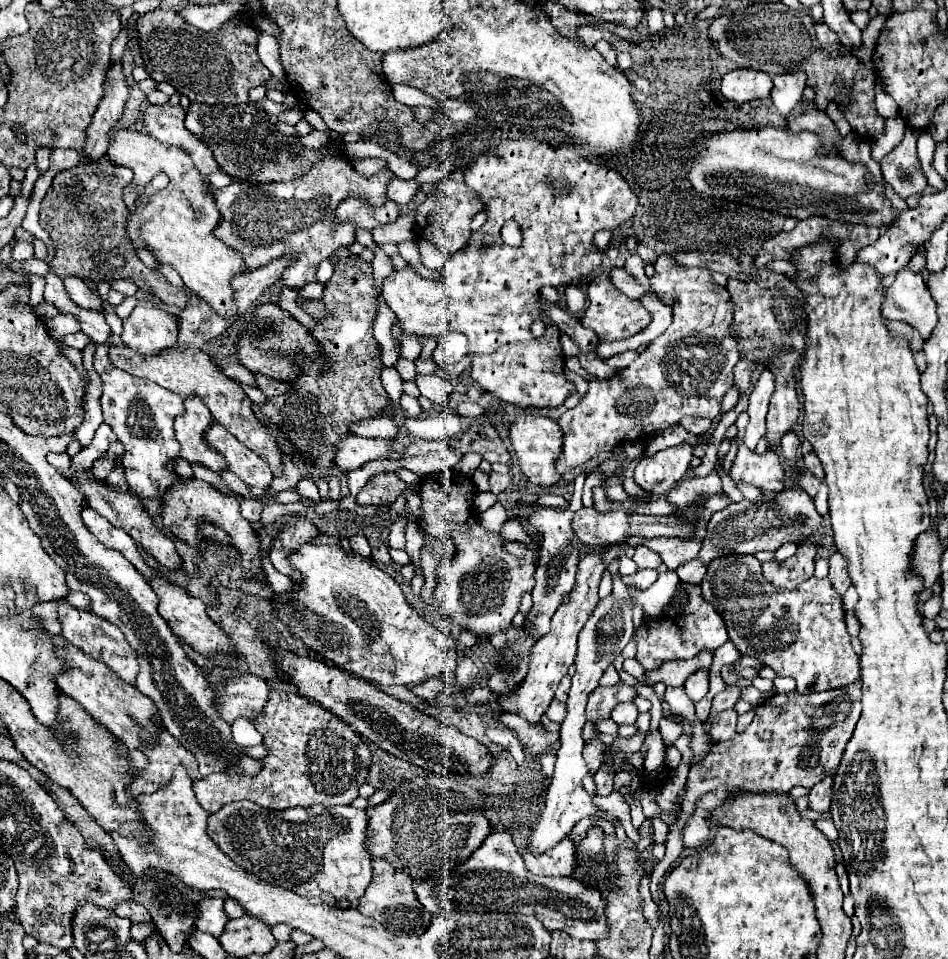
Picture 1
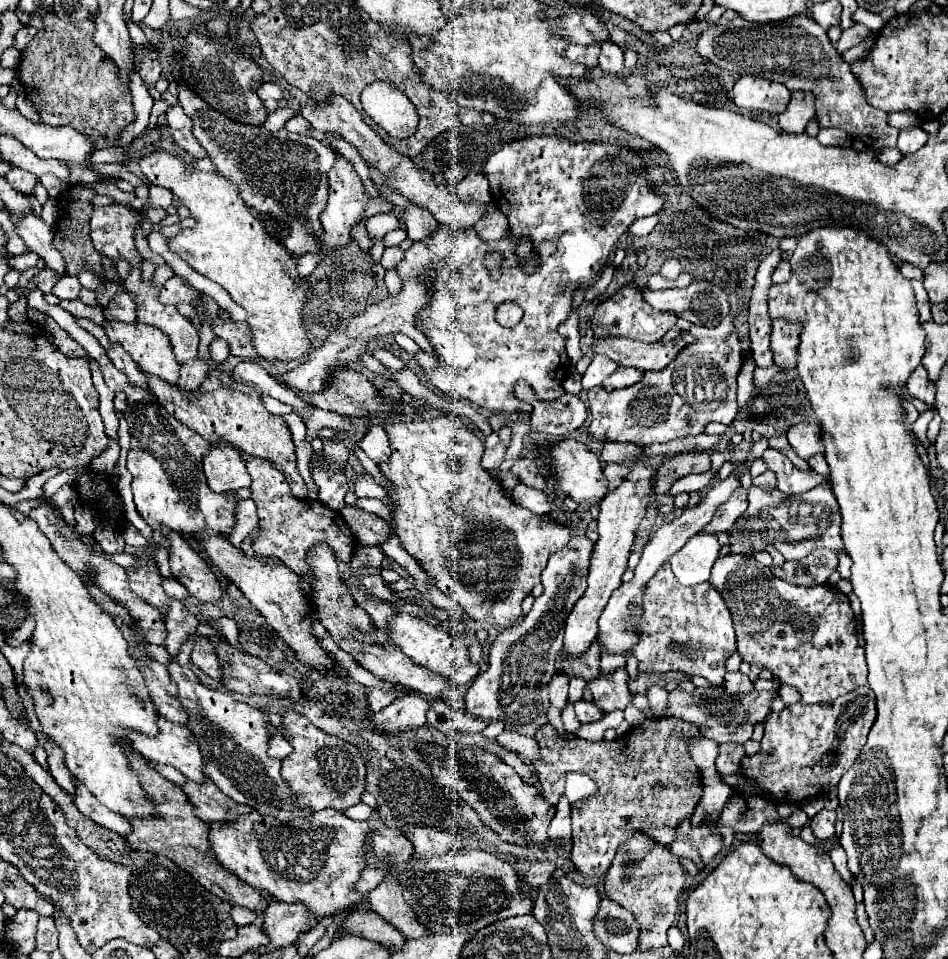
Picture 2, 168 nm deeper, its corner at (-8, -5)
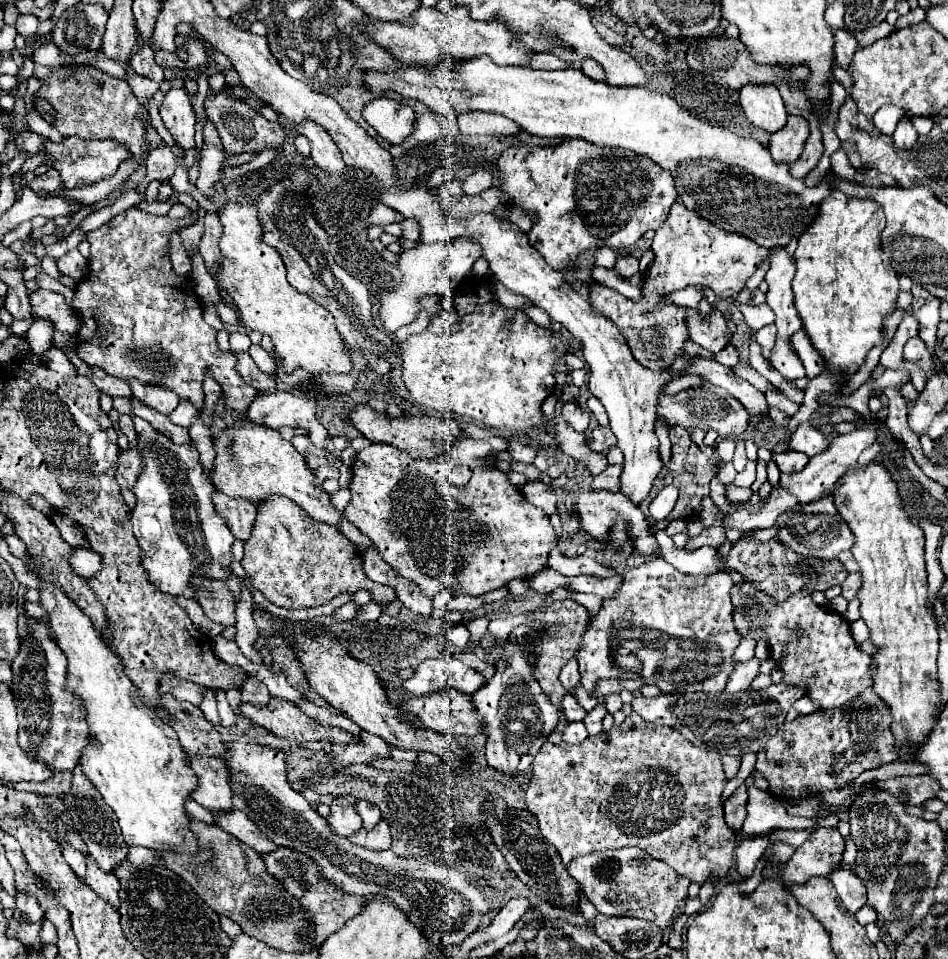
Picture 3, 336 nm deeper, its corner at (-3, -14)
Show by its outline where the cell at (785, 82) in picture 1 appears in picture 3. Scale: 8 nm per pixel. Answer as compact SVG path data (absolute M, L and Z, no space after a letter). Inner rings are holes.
M790 116L786 126L772 134L770 138L770 154L776 164L794 164L804 150L804 144L810 136L810 126L800 116Z

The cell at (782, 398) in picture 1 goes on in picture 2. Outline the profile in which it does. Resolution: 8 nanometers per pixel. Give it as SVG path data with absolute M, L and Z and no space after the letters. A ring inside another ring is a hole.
M783 319L773 321L771 349L775 353L775 365L783 371L795 367L799 333L801 333L801 327L797 323L787 323Z

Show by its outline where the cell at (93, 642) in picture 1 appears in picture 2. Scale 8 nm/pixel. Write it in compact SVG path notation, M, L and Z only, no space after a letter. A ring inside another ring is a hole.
M135 659L135 661L137 661L137 669L141 669L141 673L145 673L145 687L149 689L149 697L153 697L157 711L165 719L185 725L187 713L185 713L185 709L181 709L181 703L177 701L177 687L169 679L167 667L157 663L155 659L149 659L149 661Z

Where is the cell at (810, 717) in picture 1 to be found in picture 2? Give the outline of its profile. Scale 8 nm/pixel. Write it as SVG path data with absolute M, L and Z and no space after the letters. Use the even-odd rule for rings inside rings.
M869 687L849 691L831 703L795 703L783 711L773 711L765 721L765 735L759 753L745 755L737 775L759 785L759 789L775 803L795 803L815 795L825 795L837 787L841 775L857 759L875 715L875 695Z

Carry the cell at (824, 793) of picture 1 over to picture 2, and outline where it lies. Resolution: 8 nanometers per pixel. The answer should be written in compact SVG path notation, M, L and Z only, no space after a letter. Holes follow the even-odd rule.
M821 809L811 819L811 829L813 829L815 837L819 837L819 839L831 837L835 833L835 819L837 819L837 811L833 811L833 809Z

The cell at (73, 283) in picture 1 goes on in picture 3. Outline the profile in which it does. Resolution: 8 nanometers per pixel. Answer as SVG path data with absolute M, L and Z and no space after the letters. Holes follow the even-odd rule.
M38 290L30 296L30 306L32 306L34 316L52 320L55 329L58 331L76 335L81 326L80 319L72 306L58 292Z

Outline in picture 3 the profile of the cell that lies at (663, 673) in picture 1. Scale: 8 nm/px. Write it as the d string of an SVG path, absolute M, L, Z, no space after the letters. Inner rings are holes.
M600 680L600 682L596 684L594 694L590 694L590 696L600 698L600 696L608 696L608 694L612 694L612 692L620 692L620 690L622 690L620 680Z

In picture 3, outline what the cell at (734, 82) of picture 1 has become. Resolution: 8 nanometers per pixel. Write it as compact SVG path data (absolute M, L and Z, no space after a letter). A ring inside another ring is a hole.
M746 84L740 90L740 106L748 122L766 132L776 132L786 122L786 110L776 86Z

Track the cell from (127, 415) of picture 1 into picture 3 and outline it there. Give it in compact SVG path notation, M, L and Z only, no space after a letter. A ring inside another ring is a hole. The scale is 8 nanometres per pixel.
M132 416L132 420L138 432L138 446L146 460L134 488L136 508L130 520L134 538L140 546L140 564L148 572L148 580L160 592L196 598L192 578L228 580L232 574L234 536L226 528L224 518L214 510L214 486L202 470L198 450L188 444L176 446L138 416Z

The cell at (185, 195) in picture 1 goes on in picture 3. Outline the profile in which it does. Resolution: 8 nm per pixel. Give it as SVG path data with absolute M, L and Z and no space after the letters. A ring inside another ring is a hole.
M228 202L220 212L220 222L224 226L220 242L224 260L216 278L238 306L244 326L268 334L274 340L276 362L288 372L306 368L312 374L350 374L352 360L332 314L288 284L286 266L282 264L278 250L262 240L258 208Z

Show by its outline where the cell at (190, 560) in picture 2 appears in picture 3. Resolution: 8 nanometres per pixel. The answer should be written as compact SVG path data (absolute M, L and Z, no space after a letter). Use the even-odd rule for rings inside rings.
M196 578L194 584L200 598L198 604L202 606L204 614L222 626L234 626L236 624L236 598L226 586L226 582Z

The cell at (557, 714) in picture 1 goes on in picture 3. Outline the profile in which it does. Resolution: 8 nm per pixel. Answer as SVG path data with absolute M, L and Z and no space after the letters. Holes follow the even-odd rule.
M570 722L570 726L564 730L562 738L564 742L568 744L578 744L578 742L584 742L584 738L588 736L588 730L582 722Z

